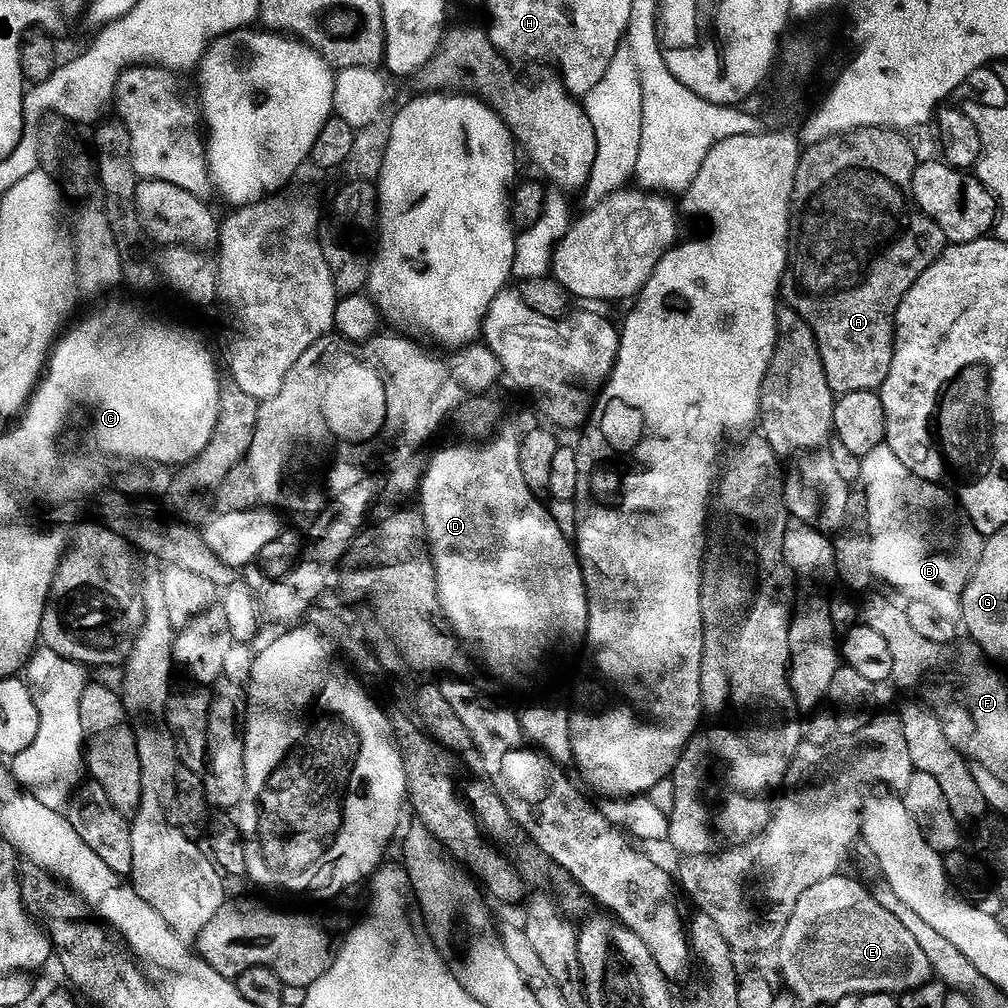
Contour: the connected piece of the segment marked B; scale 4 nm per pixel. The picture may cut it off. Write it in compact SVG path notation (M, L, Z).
M888 444L874 446L870 454L860 457L860 464L859 483L864 489L866 509L869 511L871 561L875 579L885 580L890 587L905 592L908 600L930 602L930 606L934 606L934 610L939 610L946 618L959 621L962 590L972 576L976 559L980 557L980 533L971 526L960 525L956 521L957 509L953 497L943 487L926 482L906 470Z

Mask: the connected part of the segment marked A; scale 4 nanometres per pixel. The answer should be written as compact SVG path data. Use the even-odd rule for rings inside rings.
M856 127L853 132L841 131L839 136L827 136L816 144L808 144L796 159L794 170L794 186L792 187L792 210L790 213L790 239L788 241L788 262L786 278L781 279L779 295L788 296L787 307L800 315L816 340L816 350L820 355L822 374L833 394L850 390L876 390L886 378L890 370L892 357L892 330L896 327L895 314L906 290L914 286L914 282L922 274L922 270L936 261L946 247L942 230L925 216L912 200L912 175L918 163L918 155L908 145L907 135L887 128Z

